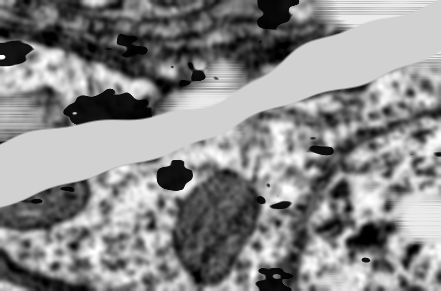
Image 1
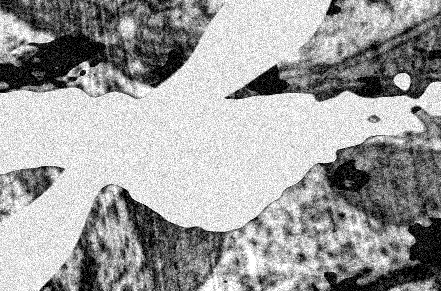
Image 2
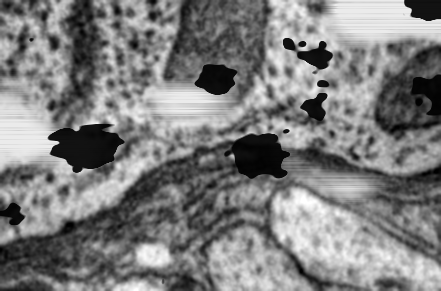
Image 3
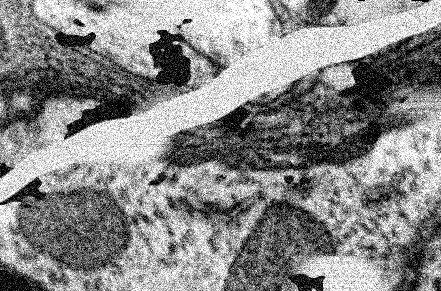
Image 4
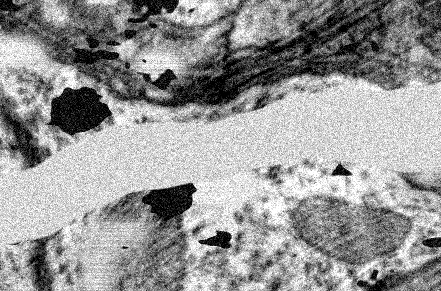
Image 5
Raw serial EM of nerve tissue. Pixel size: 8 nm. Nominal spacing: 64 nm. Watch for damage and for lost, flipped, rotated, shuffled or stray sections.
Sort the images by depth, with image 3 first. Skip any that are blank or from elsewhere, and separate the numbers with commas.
3, 4, 2, 5, 1

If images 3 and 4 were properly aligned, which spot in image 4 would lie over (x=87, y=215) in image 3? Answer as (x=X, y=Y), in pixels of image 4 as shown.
(x=412, y=131)

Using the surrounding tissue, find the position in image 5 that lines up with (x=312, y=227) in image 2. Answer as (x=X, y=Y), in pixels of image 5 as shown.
(x=284, y=267)

